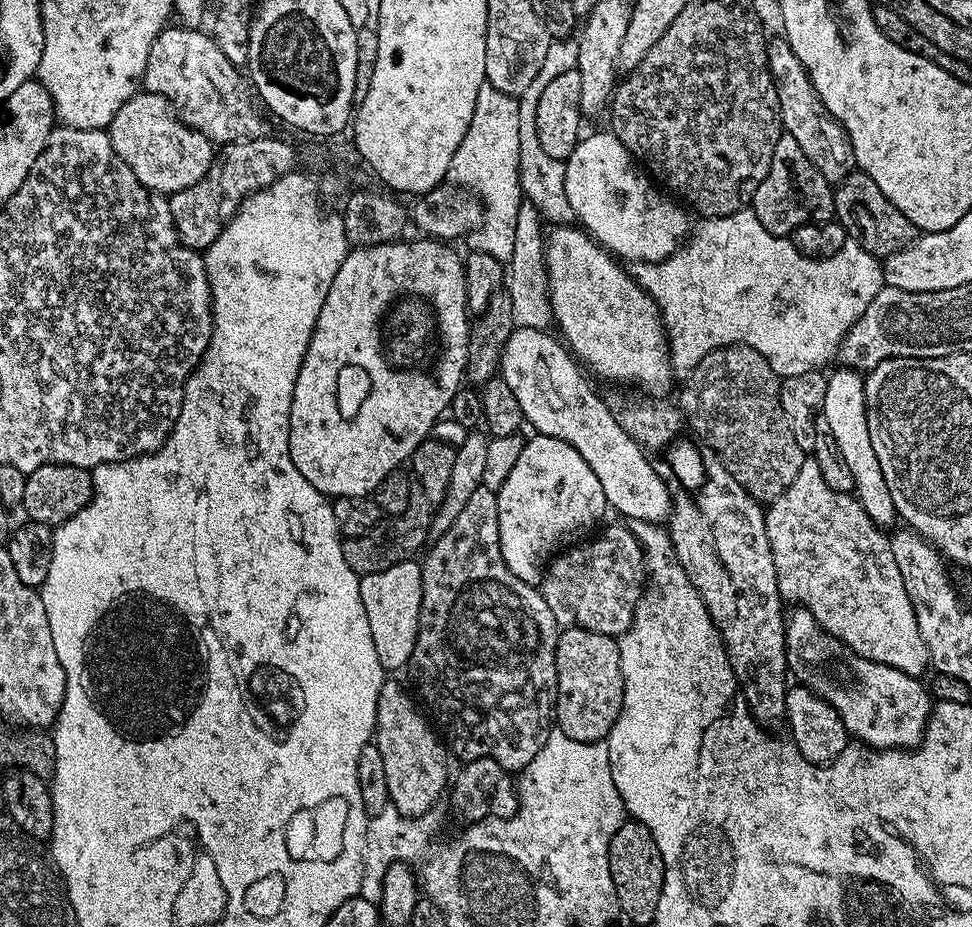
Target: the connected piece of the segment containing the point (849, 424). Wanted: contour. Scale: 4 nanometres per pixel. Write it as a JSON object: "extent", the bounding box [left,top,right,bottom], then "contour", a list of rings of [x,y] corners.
{"extent":[820,366,896,528],"contour":[[[843,366],[837,367],[838,370],[830,372],[827,380],[826,394],[821,400],[820,414],[826,418],[829,423],[830,432],[834,435],[835,441],[838,444],[838,450],[842,453],[842,458],[846,461],[846,466],[850,469],[850,474],[853,475],[854,488],[853,493],[859,501],[867,516],[871,518],[875,524],[883,528],[889,526],[896,520],[896,507],[894,500],[890,495],[890,490],[887,489],[886,478],[883,477],[882,466],[879,465],[878,454],[874,451],[874,444],[870,439],[868,411],[865,404],[865,379],[857,369],[846,368]]]}

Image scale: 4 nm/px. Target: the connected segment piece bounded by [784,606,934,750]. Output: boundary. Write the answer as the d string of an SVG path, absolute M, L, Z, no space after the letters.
M799 606L793 609L784 630L789 673L801 685L829 703L841 716L849 737L856 739L857 736L861 745L872 750L915 748L924 739L928 718L934 707L934 700L928 697L924 689L925 681L854 654L854 650L830 635L814 618L814 614L810 614L810 610Z

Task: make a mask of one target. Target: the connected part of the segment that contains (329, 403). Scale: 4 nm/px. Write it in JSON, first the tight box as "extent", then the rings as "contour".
{"extent":[290,238,470,498],"contour":[[[416,238],[409,244],[395,242],[368,247],[353,247],[347,258],[338,266],[338,274],[334,274],[334,282],[330,282],[330,294],[326,294],[326,302],[322,302],[322,310],[318,314],[318,322],[314,326],[314,334],[310,338],[310,346],[306,350],[306,358],[298,370],[298,378],[294,382],[294,394],[290,406],[290,458],[294,466],[318,491],[329,498],[337,496],[367,496],[375,493],[377,486],[386,478],[386,474],[397,471],[403,462],[411,461],[415,448],[430,436],[438,420],[449,411],[452,399],[465,383],[464,367],[466,366],[466,350],[468,349],[468,330],[470,327],[470,311],[467,306],[467,288],[464,278],[464,260],[455,252],[451,243],[435,238]]]}

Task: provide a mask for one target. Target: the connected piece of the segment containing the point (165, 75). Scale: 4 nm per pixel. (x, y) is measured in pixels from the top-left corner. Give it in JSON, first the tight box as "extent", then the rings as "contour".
{"extent":[143,27,265,145],"contour":[[[164,27],[158,38],[154,38],[154,46],[150,46],[143,91],[162,94],[162,98],[172,103],[172,111],[180,121],[187,128],[201,132],[213,145],[265,139],[261,109],[249,85],[240,81],[237,65],[225,58],[207,31],[199,27],[172,27]]]}

